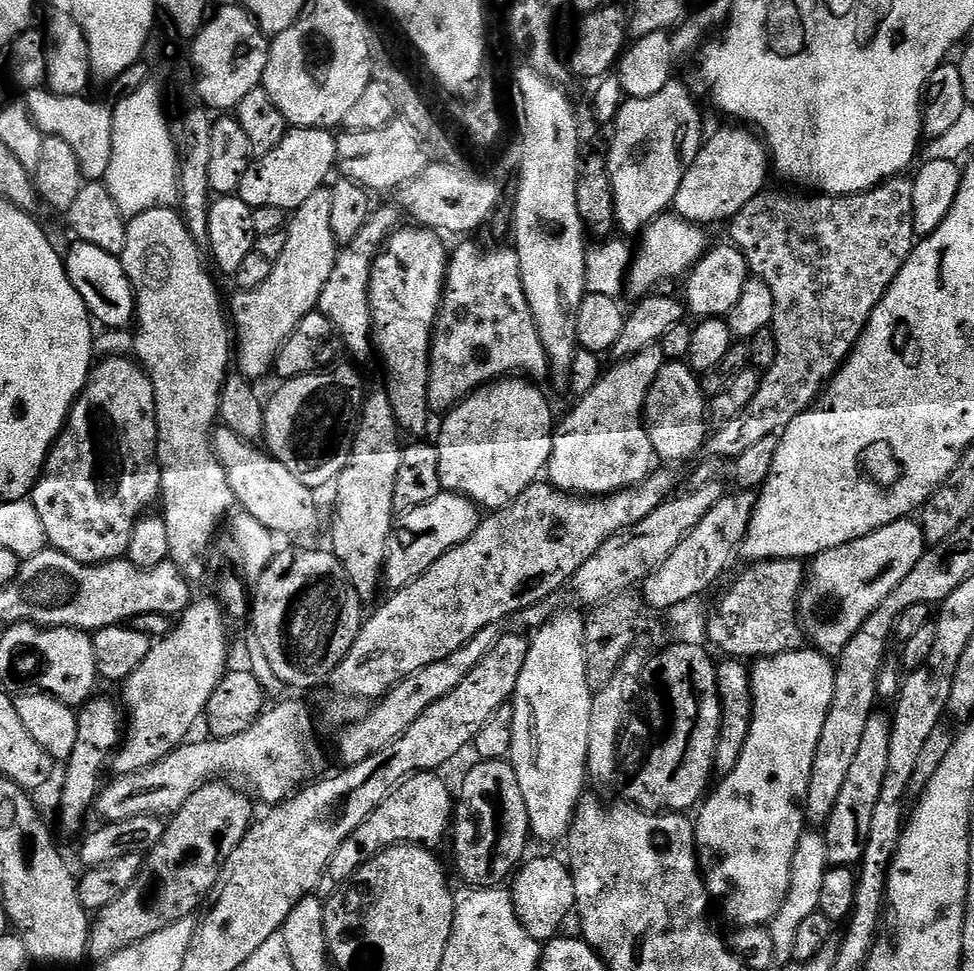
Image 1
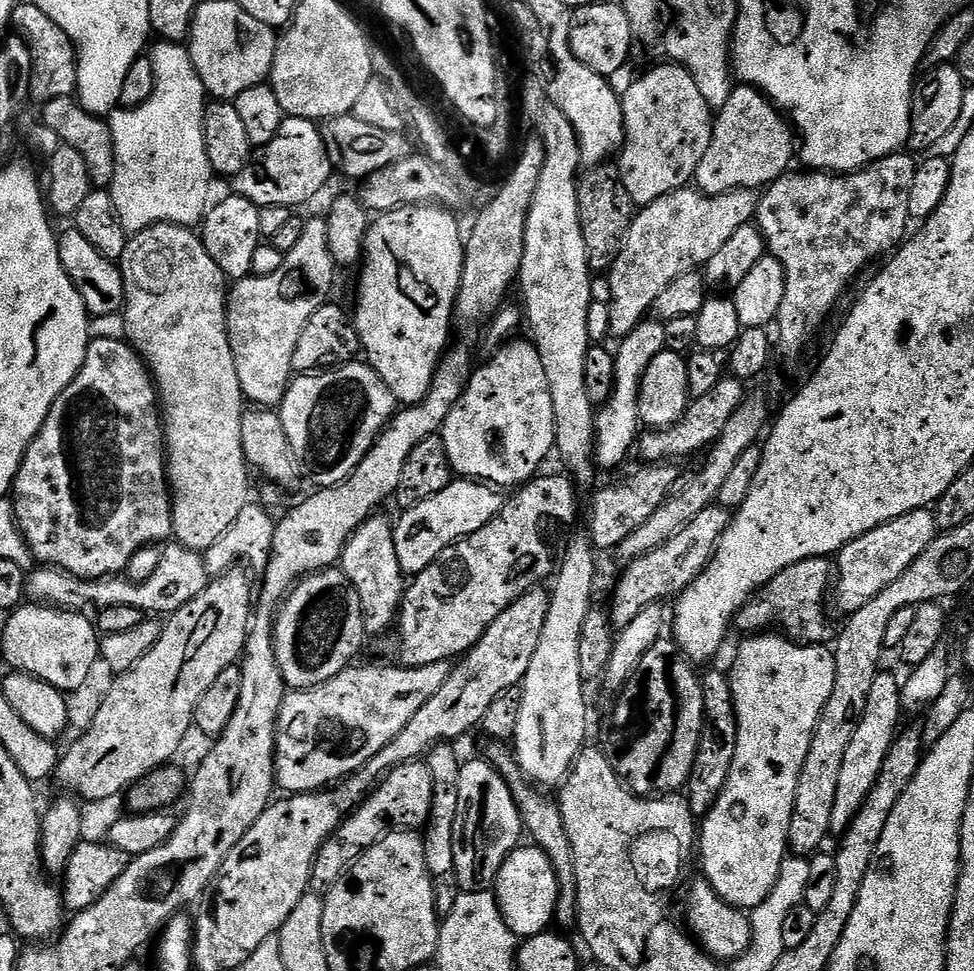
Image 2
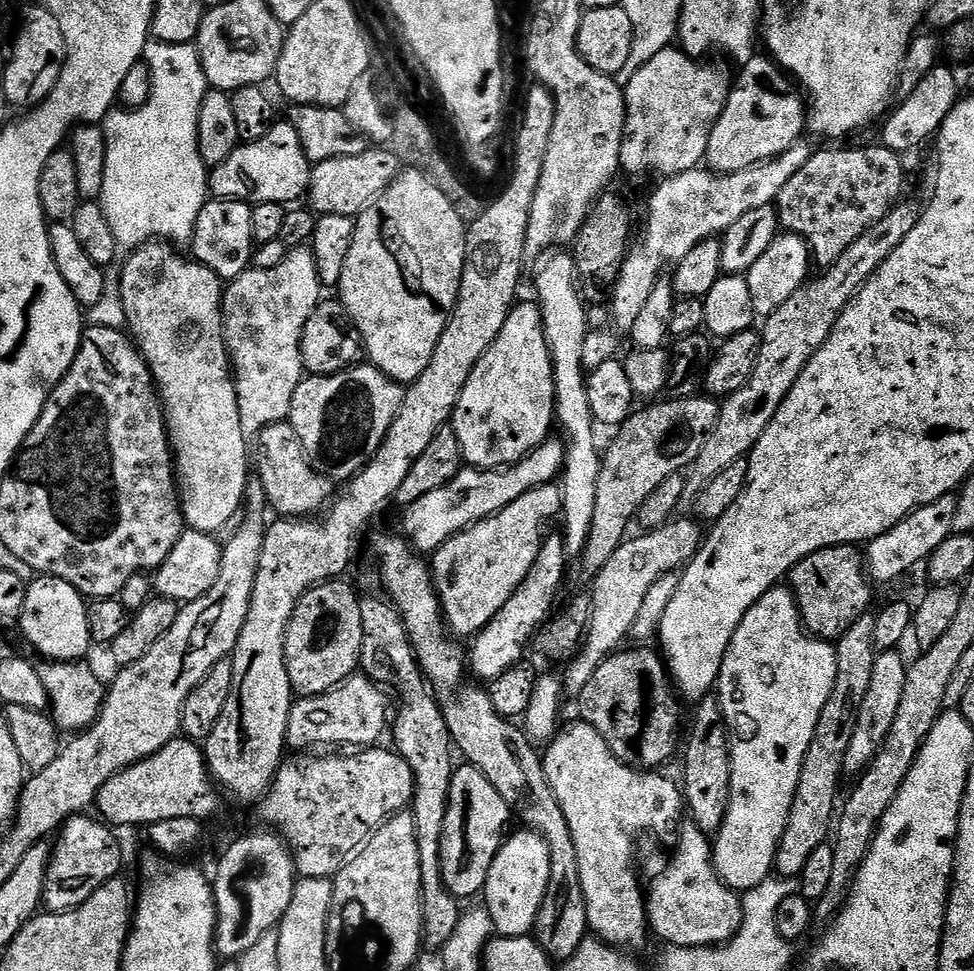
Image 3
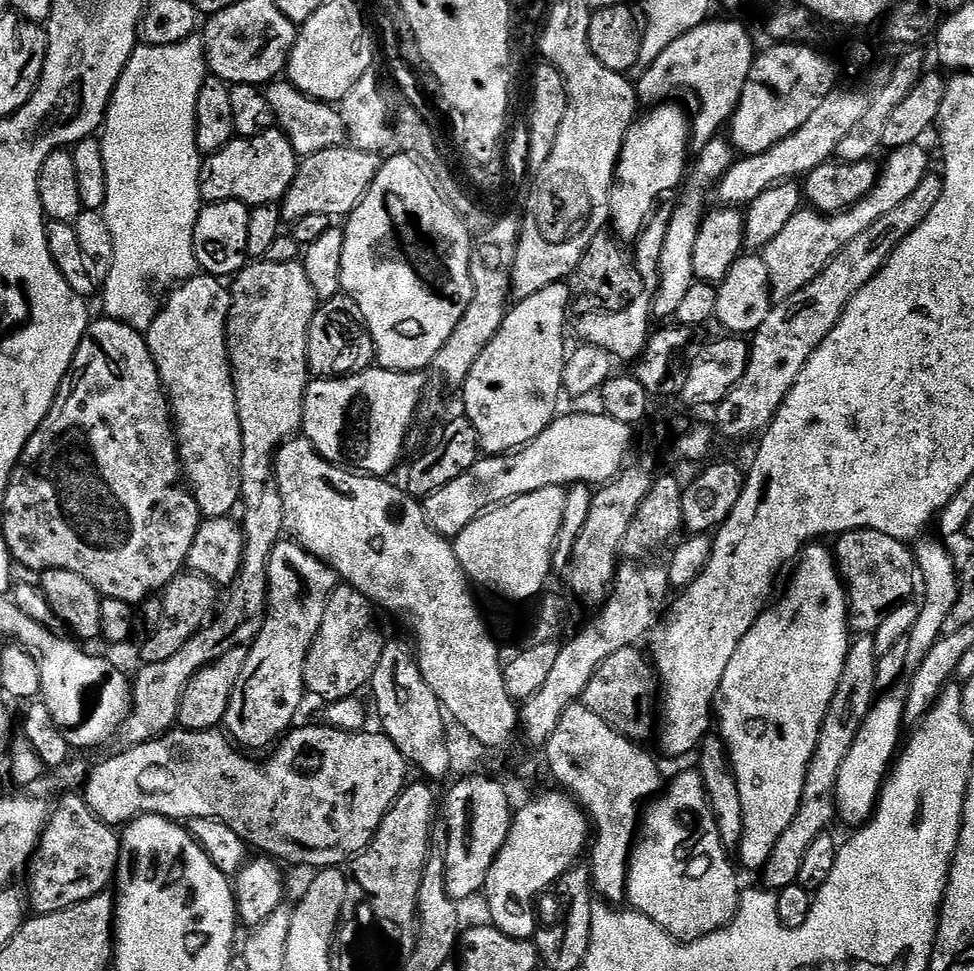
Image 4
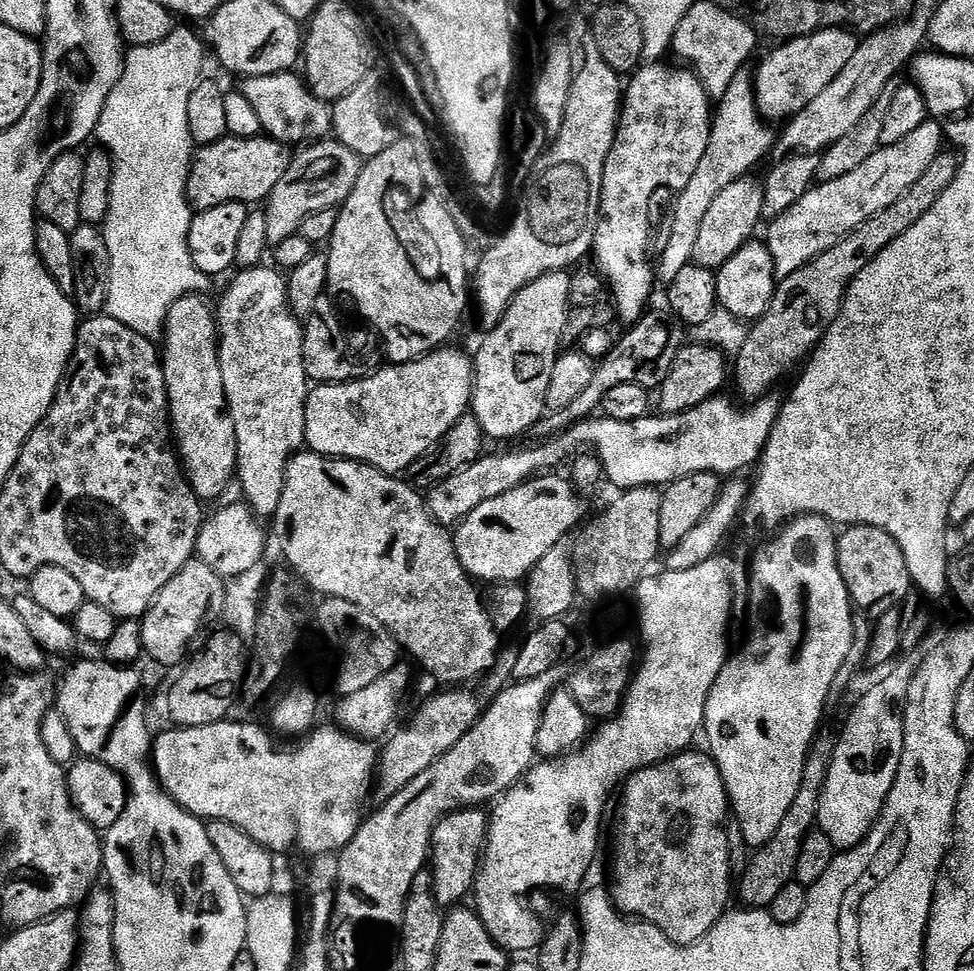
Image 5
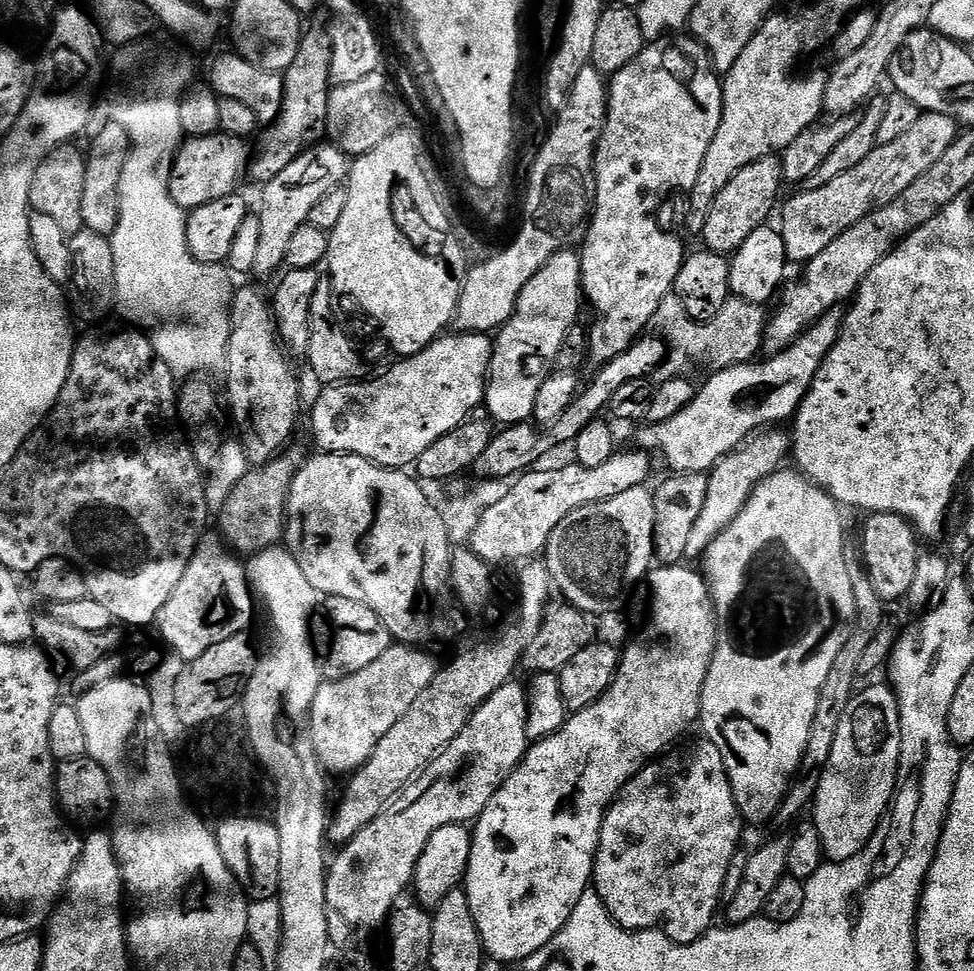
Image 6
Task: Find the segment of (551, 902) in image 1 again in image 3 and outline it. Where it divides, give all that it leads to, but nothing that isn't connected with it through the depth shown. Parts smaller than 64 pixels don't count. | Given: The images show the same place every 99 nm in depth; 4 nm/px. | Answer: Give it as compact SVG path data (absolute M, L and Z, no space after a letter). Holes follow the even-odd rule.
M513 831L498 850L482 893L483 907L501 936L527 936L535 929L536 915L550 882L550 850L546 842L537 832L519 831Z

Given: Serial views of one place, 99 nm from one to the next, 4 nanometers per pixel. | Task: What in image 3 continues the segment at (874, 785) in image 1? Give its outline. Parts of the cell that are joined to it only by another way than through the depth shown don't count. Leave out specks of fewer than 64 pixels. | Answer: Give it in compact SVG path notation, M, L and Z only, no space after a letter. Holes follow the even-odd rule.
M892 649L879 653L876 657L874 670L871 671L870 686L867 687L867 692L856 712L850 746L846 748L846 756L843 759L843 768L847 775L858 776L872 763L877 750L884 744L890 726L893 725L898 703L901 702L902 686L905 684L908 665L900 653L901 651Z

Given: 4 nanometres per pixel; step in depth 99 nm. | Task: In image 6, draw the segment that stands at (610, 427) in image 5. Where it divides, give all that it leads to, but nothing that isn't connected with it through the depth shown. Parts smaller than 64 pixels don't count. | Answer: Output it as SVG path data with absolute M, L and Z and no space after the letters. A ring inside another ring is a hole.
M833 310L827 312L814 326L810 326L803 334L797 338L786 350L782 350L777 356L770 356L761 359L761 364L747 362L743 364L733 364L731 367L721 368L713 371L713 376L703 385L696 389L696 397L674 418L670 418L661 424L648 424L640 433L636 440L643 451L653 457L661 456L666 463L672 467L673 473L682 472L702 472L708 474L724 456L730 455L749 438L755 436L761 430L771 429L773 426L783 425L795 417L800 404L806 398L806 394L820 369L821 362L830 352L834 342L840 337L840 330L844 323L844 312Z

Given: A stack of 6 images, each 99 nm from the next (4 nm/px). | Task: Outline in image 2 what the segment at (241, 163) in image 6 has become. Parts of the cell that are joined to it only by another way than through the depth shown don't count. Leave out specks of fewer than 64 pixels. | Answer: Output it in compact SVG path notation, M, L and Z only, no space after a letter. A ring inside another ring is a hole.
M288 116L282 120L277 136L261 147L234 177L234 192L260 208L282 206L296 210L299 204L314 199L327 186L328 175L333 175L333 172L324 134L317 121Z

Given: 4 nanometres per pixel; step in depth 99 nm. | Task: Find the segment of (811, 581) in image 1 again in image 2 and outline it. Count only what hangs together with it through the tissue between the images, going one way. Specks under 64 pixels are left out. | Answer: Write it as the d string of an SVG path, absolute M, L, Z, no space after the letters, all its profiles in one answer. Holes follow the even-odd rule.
M919 508L913 512L902 514L902 518L894 518L885 524L879 524L874 530L851 540L845 548L841 548L834 560L834 596L836 604L851 614L862 610L874 594L882 594L894 578L898 578L916 559L930 546L930 542L938 534L936 517L928 508Z

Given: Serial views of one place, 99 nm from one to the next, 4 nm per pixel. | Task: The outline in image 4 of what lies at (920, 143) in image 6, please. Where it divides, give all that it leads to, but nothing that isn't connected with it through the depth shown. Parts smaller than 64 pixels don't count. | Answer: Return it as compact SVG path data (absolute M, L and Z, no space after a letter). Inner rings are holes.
M915 143L891 149L887 153L888 161L880 168L874 190L870 190L870 194L863 196L851 208L832 215L820 210L799 210L794 213L778 236L762 249L773 301L779 302L790 298L790 294L798 294L798 290L809 284L851 240L870 230L870 226L874 226L874 222L878 222L882 214L890 214L890 210L902 206L902 202L906 202L906 198L910 198L910 194L918 190L922 178L930 172L928 152L920 147L919 143Z

